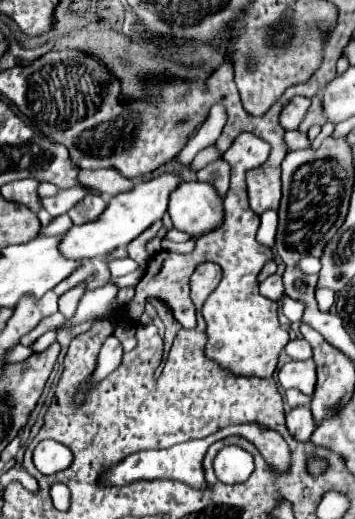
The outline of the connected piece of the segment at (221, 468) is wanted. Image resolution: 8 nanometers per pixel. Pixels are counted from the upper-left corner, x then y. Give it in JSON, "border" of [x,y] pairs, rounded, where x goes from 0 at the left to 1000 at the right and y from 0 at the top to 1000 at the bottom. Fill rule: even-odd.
{"border":[[[642,857],[614,869],[603,881],[603,911],[625,931],[682,931],[704,919],[715,904],[715,884],[710,877],[670,861],[670,857]]]}

